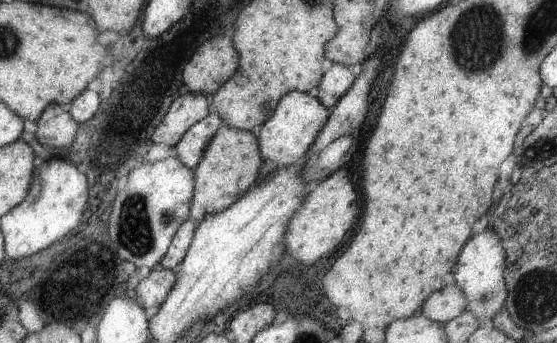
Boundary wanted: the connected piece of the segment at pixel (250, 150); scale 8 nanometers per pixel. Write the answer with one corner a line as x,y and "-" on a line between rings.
223,123
208,143
198,166
193,170
196,177
196,190
192,200
192,218
201,221
206,215
232,207
260,180
261,166
265,162
261,155
260,141
254,132

